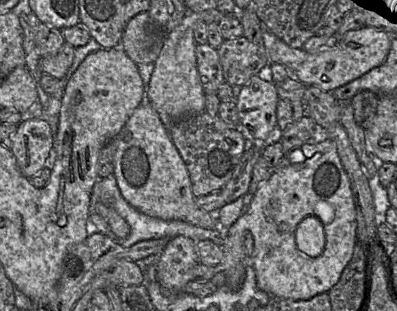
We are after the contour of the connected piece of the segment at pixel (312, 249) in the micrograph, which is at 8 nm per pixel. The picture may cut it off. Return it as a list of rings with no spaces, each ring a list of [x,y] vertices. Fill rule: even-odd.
[[[314,215],[304,218],[296,227],[295,242],[303,254],[315,258],[318,257],[325,247],[324,225]]]

